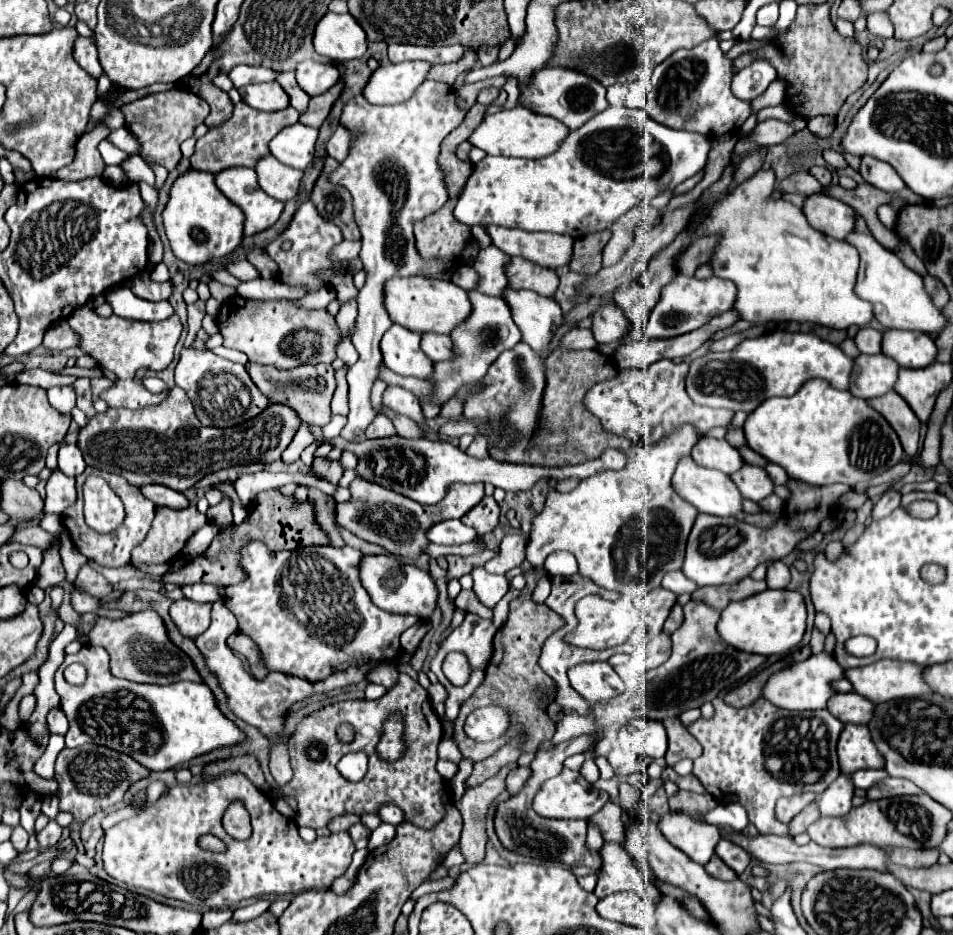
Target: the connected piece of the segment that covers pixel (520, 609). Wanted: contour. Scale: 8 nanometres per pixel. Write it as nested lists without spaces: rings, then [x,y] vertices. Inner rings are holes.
[[[532,593],[520,595],[518,599],[510,601],[508,621],[502,629],[496,631],[496,637],[492,641],[494,653],[492,653],[490,665],[486,669],[486,679],[476,689],[476,693],[472,693],[472,697],[468,701],[464,701],[456,721],[454,721],[454,741],[464,759],[470,759],[474,763],[484,761],[486,757],[496,753],[504,743],[518,737],[518,733],[522,733],[522,731],[526,733],[526,743],[522,745],[524,753],[528,753],[528,751],[536,753],[540,741],[552,739],[552,735],[556,731],[556,723],[546,715],[544,709],[538,707],[538,689],[552,689],[552,693],[556,693],[556,687],[554,687],[554,681],[540,669],[538,657],[540,657],[540,649],[542,649],[544,641],[548,639],[548,635],[552,635],[562,625],[564,625],[564,621],[560,619],[560,615],[556,615],[544,603],[536,603],[532,599]],[[486,705],[500,705],[502,709],[512,713],[510,727],[508,727],[508,733],[504,733],[504,737],[498,737],[496,741],[476,743],[464,733],[464,719],[474,709],[486,707]]]

